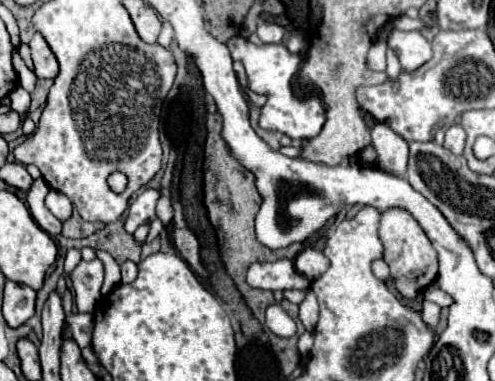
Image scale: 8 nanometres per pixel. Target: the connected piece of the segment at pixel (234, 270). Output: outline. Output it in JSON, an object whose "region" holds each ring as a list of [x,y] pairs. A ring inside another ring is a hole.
{"region":[[[209,112],[207,114],[207,142],[205,142],[205,206],[209,212],[209,220],[217,232],[217,240],[219,240],[219,250],[221,250],[221,258],[225,262],[225,268],[229,272],[229,276],[233,278],[235,286],[239,288],[241,296],[245,298],[247,306],[251,308],[253,316],[265,324],[265,310],[267,306],[275,304],[273,292],[269,290],[259,290],[259,288],[251,288],[245,282],[245,274],[247,268],[253,262],[259,260],[281,260],[281,258],[295,258],[301,252],[301,244],[291,244],[289,248],[281,248],[281,250],[269,250],[267,246],[259,244],[259,240],[255,238],[255,214],[261,208],[261,194],[255,186],[255,176],[253,172],[249,172],[229,150],[229,146],[225,144],[225,140],[221,138],[221,116],[219,112]]]}

